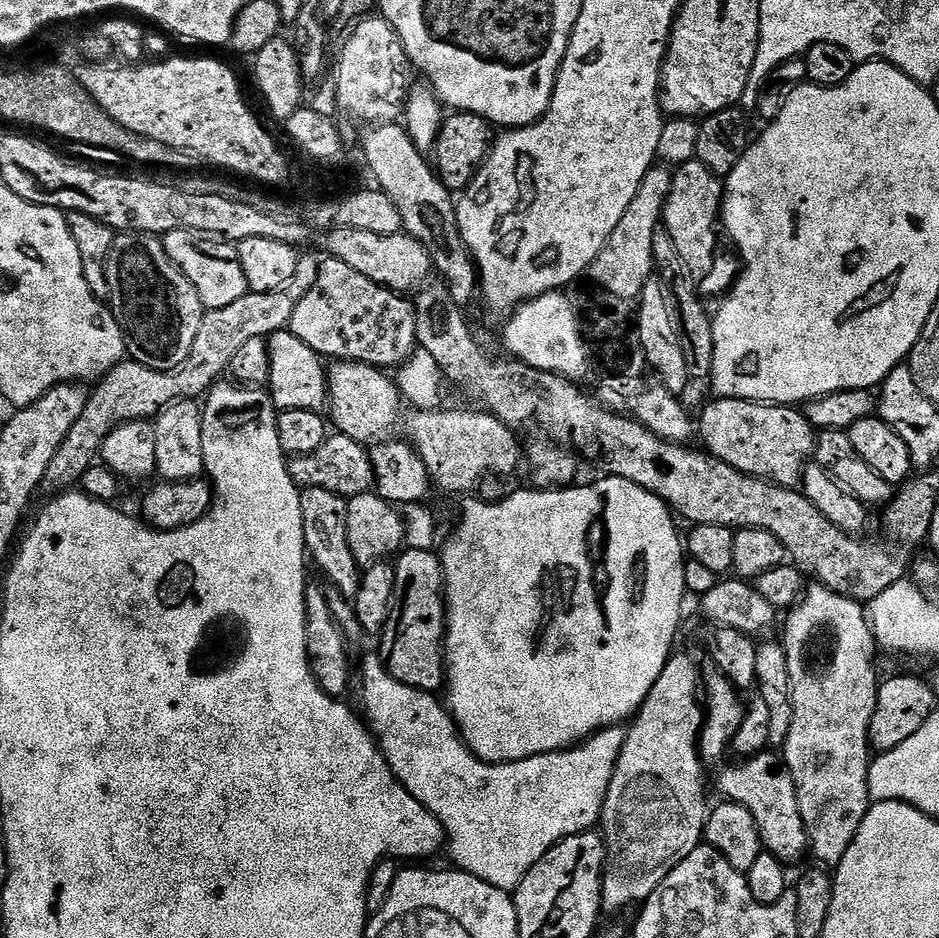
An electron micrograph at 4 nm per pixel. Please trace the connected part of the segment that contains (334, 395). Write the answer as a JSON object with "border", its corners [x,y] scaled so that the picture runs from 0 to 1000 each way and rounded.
{"border":[[[359,384],[350,387],[349,431],[354,435],[351,452],[361,464],[377,467],[389,475],[411,473],[419,468],[422,455],[430,443],[432,428],[426,421],[426,413],[410,393],[398,388],[382,388],[376,384]]]}

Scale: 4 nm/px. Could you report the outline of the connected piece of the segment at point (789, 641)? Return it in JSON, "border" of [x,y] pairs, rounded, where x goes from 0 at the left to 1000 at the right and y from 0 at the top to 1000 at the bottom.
{"border":[[[872,620],[862,622],[855,628],[854,638],[849,639],[838,657],[833,686],[837,710],[841,714],[843,769],[841,783],[833,795],[833,809],[846,829],[850,864],[858,881],[864,912],[869,912],[874,917],[870,917],[874,922],[889,923],[897,919],[914,881],[918,881],[918,872],[922,872],[927,860],[924,775],[933,756],[935,724],[933,725],[932,704],[935,688],[921,645],[915,640],[906,640],[886,631]]]}

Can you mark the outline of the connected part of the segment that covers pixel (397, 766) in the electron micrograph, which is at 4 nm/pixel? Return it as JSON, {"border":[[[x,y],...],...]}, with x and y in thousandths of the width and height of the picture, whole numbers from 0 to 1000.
{"border":[[[396,697],[388,705],[381,708],[381,733],[383,729],[383,742],[388,745],[388,755],[392,758],[390,762],[391,771],[394,773],[394,779],[405,795],[406,804],[411,808],[411,812],[415,817],[415,821],[422,826],[422,832],[437,846],[441,846],[441,851],[445,851],[445,855],[449,855],[449,859],[454,859],[454,864],[458,864],[458,868],[462,868],[462,872],[466,872],[466,876],[473,882],[473,893],[475,897],[475,908],[481,912],[481,917],[489,929],[501,932],[505,936],[513,936],[513,940],[522,940],[522,945],[530,945],[530,949],[545,953],[548,952],[551,945],[556,940],[556,936],[560,936],[560,932],[567,926],[573,918],[575,918],[581,909],[586,907],[594,898],[599,898],[608,891],[614,891],[618,887],[624,887],[634,884],[639,876],[639,870],[643,866],[643,856],[645,855],[645,846],[650,842],[650,829],[654,829],[654,821],[658,808],[662,804],[662,795],[667,784],[666,777],[660,774],[650,776],[640,776],[633,785],[626,786],[625,789],[608,796],[600,797],[597,802],[583,802],[581,804],[573,804],[565,806],[559,810],[548,810],[542,814],[519,814],[517,810],[510,810],[495,793],[490,786],[490,777],[486,775],[486,770],[481,765],[480,758],[472,749],[471,752],[464,747],[465,743],[459,738],[450,738],[441,731],[432,731],[428,727],[424,727],[424,723],[420,723],[420,719],[415,719],[415,714],[411,714],[409,705],[404,698]]]}

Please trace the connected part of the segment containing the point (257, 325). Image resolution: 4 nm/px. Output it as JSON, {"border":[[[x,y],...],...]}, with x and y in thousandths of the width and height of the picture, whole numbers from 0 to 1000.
{"border":[[[321,272],[313,292],[300,301],[300,305],[286,311],[264,310],[261,316],[253,318],[253,322],[245,322],[245,326],[218,332],[215,348],[211,348],[211,360],[207,360],[207,373],[202,373],[202,382],[198,382],[196,388],[183,397],[169,397],[140,382],[122,388],[116,397],[105,402],[101,410],[103,414],[97,415],[92,437],[87,437],[87,446],[83,446],[75,463],[66,467],[66,475],[62,475],[58,493],[53,493],[53,501],[49,501],[47,506],[46,519],[52,520],[52,526],[60,527],[84,517],[87,505],[92,505],[97,495],[103,494],[109,471],[126,454],[144,448],[165,449],[183,431],[216,423],[237,402],[234,400],[243,397],[243,388],[249,382],[249,376],[266,360],[284,360],[293,354],[304,353],[310,346],[317,322],[326,318],[339,296],[341,283],[340,276]]]}

